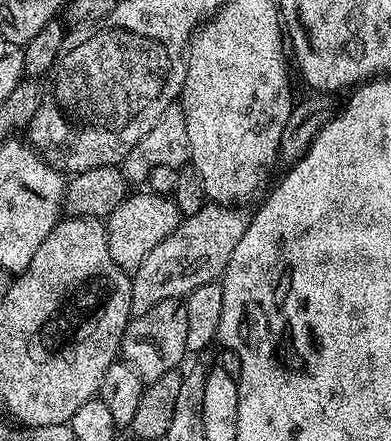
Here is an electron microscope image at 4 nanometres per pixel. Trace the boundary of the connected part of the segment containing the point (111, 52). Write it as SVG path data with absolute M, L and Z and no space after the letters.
M102 16L102 20L85 22L72 29L65 33L60 55L50 71L52 83L47 83L42 104L38 104L38 112L26 128L31 145L55 170L68 176L90 172L90 168L120 166L134 144L158 124L168 105L179 99L184 86L184 70L172 70L174 66L168 64L168 54L164 48L152 44L152 40L146 38L148 34L132 32L126 26L114 24L110 16Z

